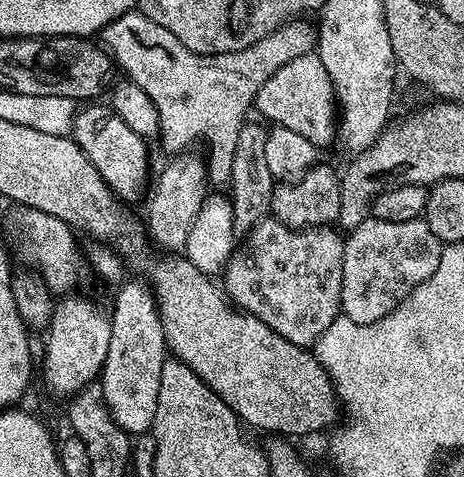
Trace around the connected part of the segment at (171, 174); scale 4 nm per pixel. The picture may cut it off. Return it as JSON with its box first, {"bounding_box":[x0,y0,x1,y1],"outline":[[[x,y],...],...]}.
{"bounding_box":[146,154,208,254],"outline":[[[178,154],[174,160],[158,176],[158,181],[153,181],[152,191],[149,193],[150,204],[148,206],[148,222],[146,221],[146,232],[151,241],[154,240],[163,248],[163,253],[178,254],[186,247],[188,230],[192,230],[192,222],[196,222],[196,214],[202,208],[202,202],[208,195],[208,177],[206,175],[206,162],[201,155]]]}

